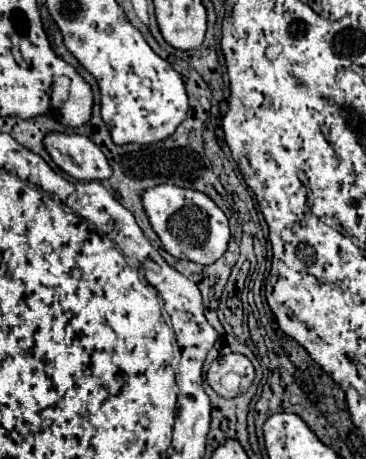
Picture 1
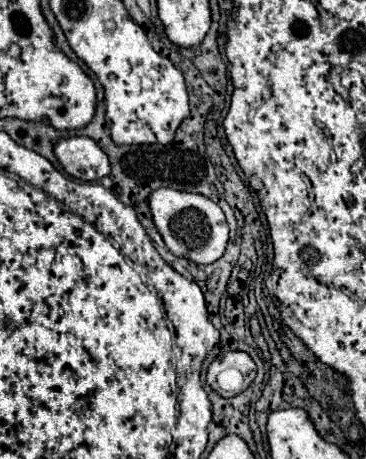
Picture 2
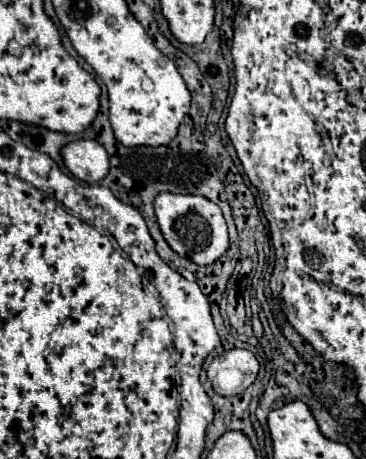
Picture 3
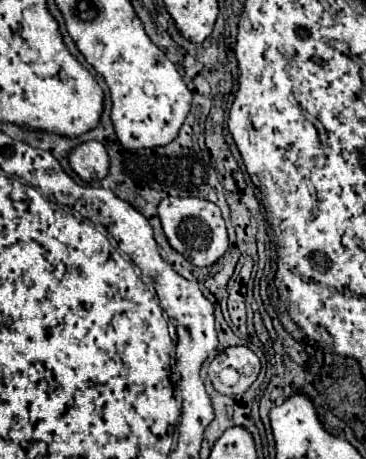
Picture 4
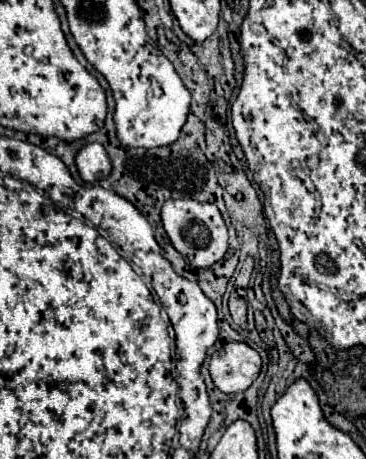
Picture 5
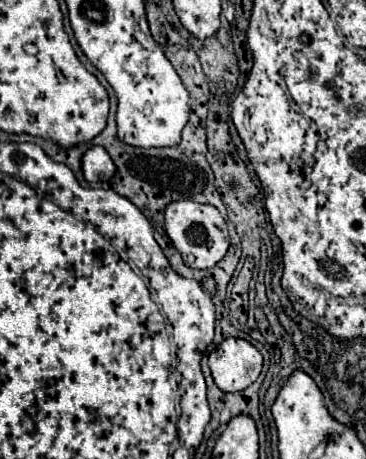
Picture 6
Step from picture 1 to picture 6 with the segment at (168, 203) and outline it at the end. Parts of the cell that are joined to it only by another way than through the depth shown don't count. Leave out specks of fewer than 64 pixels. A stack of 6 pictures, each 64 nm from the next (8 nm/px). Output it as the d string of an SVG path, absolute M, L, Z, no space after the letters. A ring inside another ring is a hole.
M178 200L166 208L166 234L170 236L176 250L182 254L186 266L196 270L206 270L218 264L230 247L226 222L220 212L210 204L198 204L192 200Z

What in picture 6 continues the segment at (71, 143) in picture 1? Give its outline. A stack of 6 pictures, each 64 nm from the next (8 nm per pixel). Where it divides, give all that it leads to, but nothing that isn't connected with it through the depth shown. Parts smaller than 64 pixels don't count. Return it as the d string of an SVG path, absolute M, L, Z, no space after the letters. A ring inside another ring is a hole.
M92 146L82 156L82 170L88 182L104 182L116 174L116 166L102 146Z

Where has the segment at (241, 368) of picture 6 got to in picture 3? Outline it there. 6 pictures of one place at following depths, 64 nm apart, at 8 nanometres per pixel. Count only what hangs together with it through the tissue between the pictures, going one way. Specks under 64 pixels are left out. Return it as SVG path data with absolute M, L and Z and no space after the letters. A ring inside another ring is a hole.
M232 348L232 350L226 350L224 354L216 356L212 360L212 364L208 366L208 380L212 384L212 388L222 394L222 396L236 396L240 392L244 392L254 380L256 380L256 374L258 374L258 360L254 358L254 354L250 350L244 350L244 348ZM222 370L238 370L242 374L238 386L234 388L222 388L220 382L218 382L218 374Z

